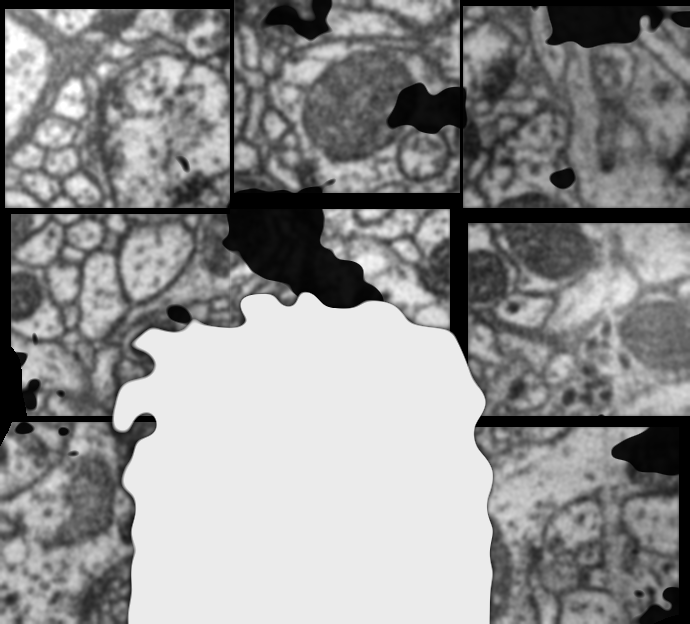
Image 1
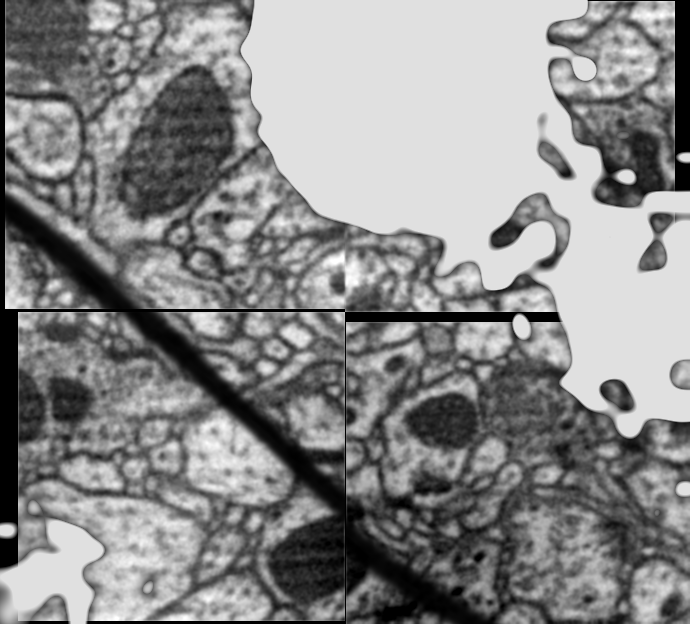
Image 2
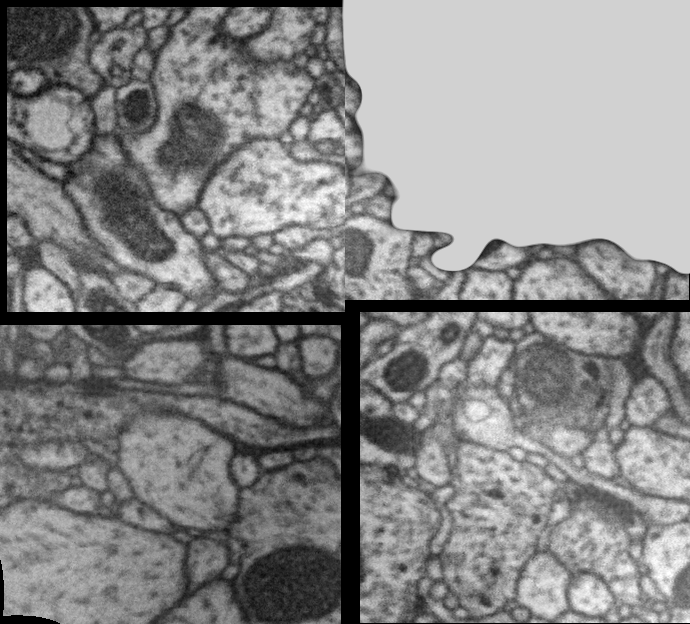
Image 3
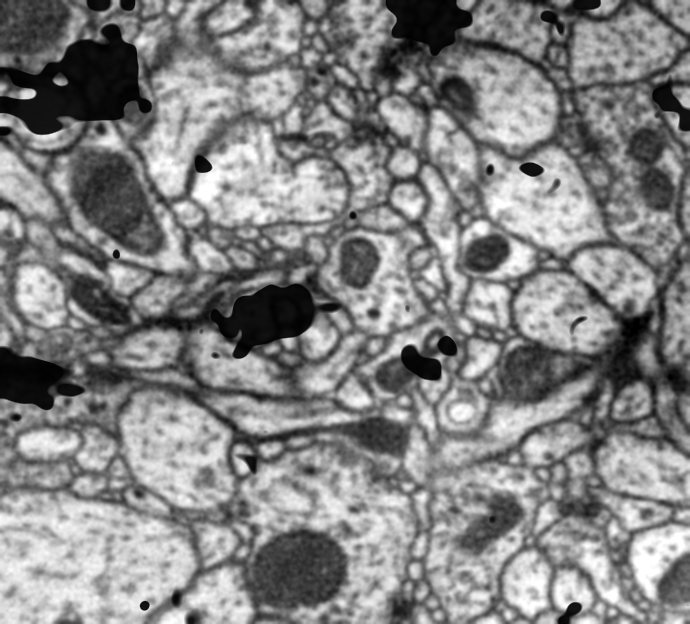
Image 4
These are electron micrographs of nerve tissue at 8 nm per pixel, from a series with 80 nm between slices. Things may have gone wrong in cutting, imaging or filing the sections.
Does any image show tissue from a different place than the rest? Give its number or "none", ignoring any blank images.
1

